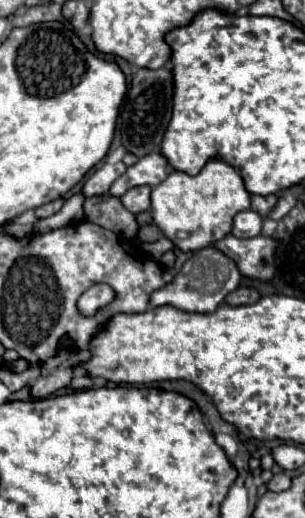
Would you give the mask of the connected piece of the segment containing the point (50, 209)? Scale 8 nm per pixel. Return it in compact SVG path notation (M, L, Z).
M58 198L58 200L54 200L54 202L48 202L48 204L40 206L40 208L36 208L34 214L36 214L36 218L48 218L48 216L56 214L56 212L62 208L62 204L64 204L64 200Z

